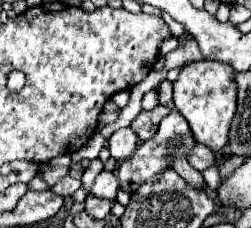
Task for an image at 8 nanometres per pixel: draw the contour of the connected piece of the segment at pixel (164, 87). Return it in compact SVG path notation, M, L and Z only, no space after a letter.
M164 80L158 84L158 101L162 105L172 105L173 86L169 80Z

